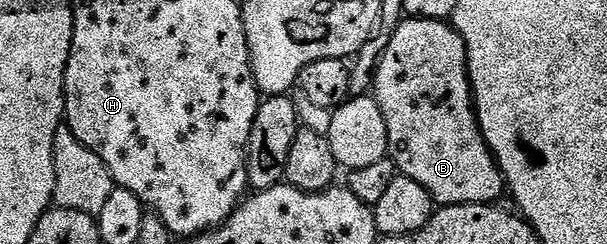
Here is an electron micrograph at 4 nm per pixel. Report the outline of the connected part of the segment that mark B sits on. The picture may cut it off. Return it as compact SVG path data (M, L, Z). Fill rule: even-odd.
M404 18L404 21L392 32L388 45L384 48L380 60L375 65L374 95L378 106L382 110L382 118L386 118L386 130L388 131L388 156L396 164L397 173L425 188L437 205L447 206L450 204L491 204L495 205L500 195L505 195L506 185L504 176L500 173L500 167L492 157L488 149L488 143L484 141L484 135L476 121L476 110L472 103L472 83L468 81L468 51L463 38L456 33L451 23L442 20L421 20L419 18Z

